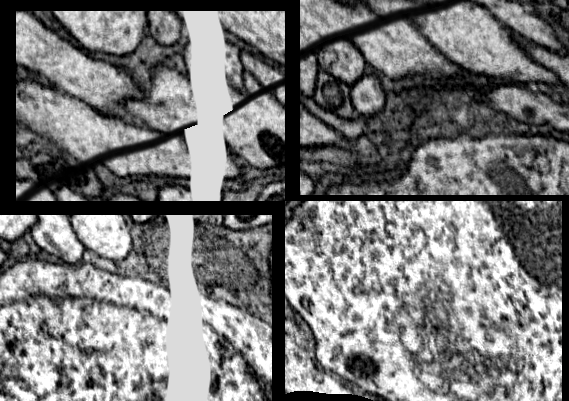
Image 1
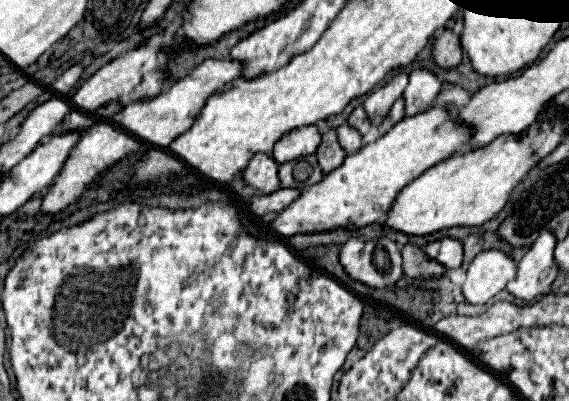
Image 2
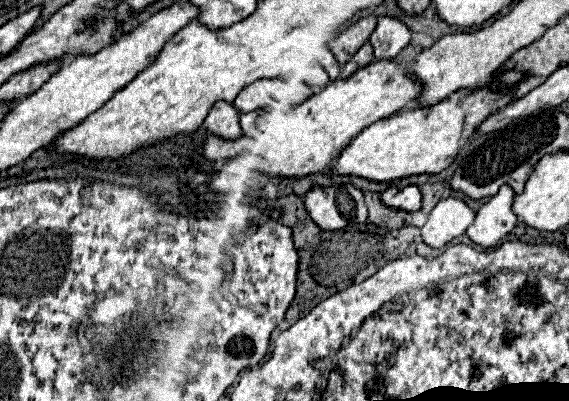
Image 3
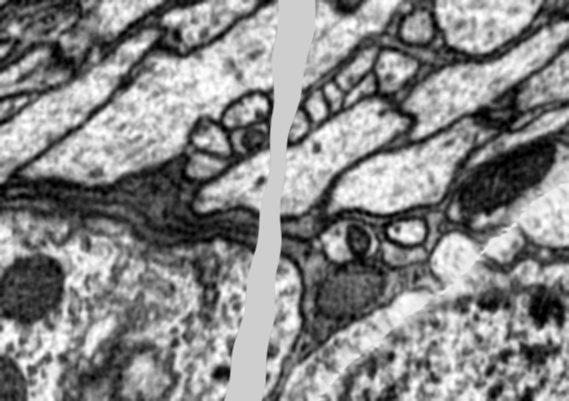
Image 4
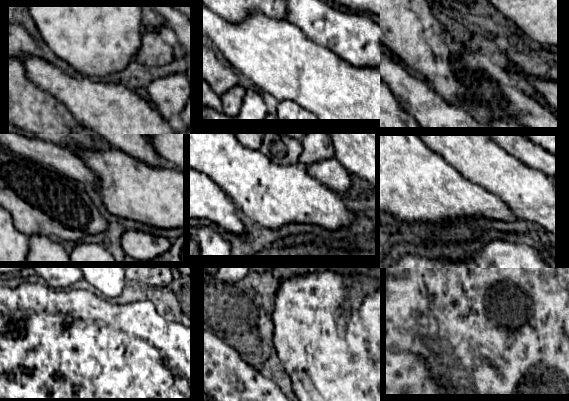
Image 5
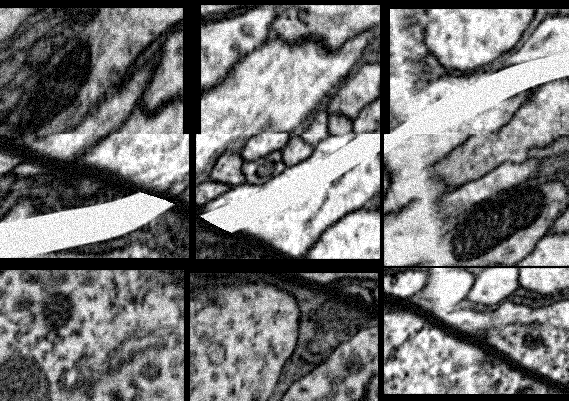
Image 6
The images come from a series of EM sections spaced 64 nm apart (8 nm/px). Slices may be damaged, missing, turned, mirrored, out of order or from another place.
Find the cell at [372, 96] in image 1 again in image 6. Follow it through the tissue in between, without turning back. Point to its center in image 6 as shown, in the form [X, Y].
[228, 171]

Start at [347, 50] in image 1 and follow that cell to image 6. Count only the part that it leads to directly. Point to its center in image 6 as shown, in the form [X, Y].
[273, 137]

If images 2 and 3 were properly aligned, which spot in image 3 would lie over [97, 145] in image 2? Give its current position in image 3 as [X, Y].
[43, 103]

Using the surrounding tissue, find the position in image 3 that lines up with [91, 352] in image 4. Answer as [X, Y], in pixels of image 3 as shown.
[93, 335]

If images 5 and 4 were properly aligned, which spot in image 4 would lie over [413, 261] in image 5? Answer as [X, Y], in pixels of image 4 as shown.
[104, 240]

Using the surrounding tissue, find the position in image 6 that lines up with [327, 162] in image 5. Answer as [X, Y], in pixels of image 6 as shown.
[218, 179]

